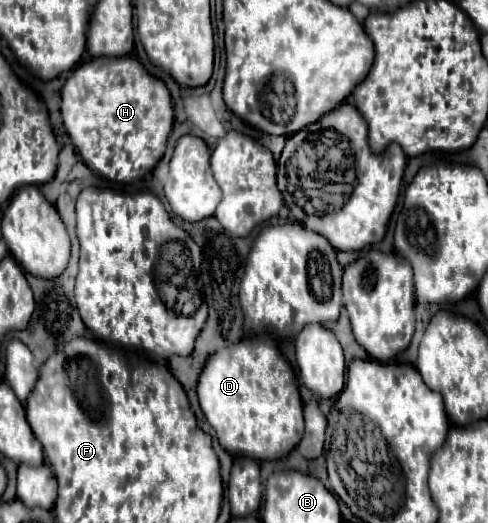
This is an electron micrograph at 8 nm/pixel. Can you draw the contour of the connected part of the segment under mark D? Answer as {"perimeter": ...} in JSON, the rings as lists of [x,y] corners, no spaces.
{"perimeter":[[[269,335],[243,339],[211,355],[199,377],[197,395],[207,423],[217,433],[219,445],[231,455],[245,455],[255,461],[273,461],[289,455],[289,451],[295,449],[295,445],[301,441],[303,403],[299,397],[295,373]]]}

